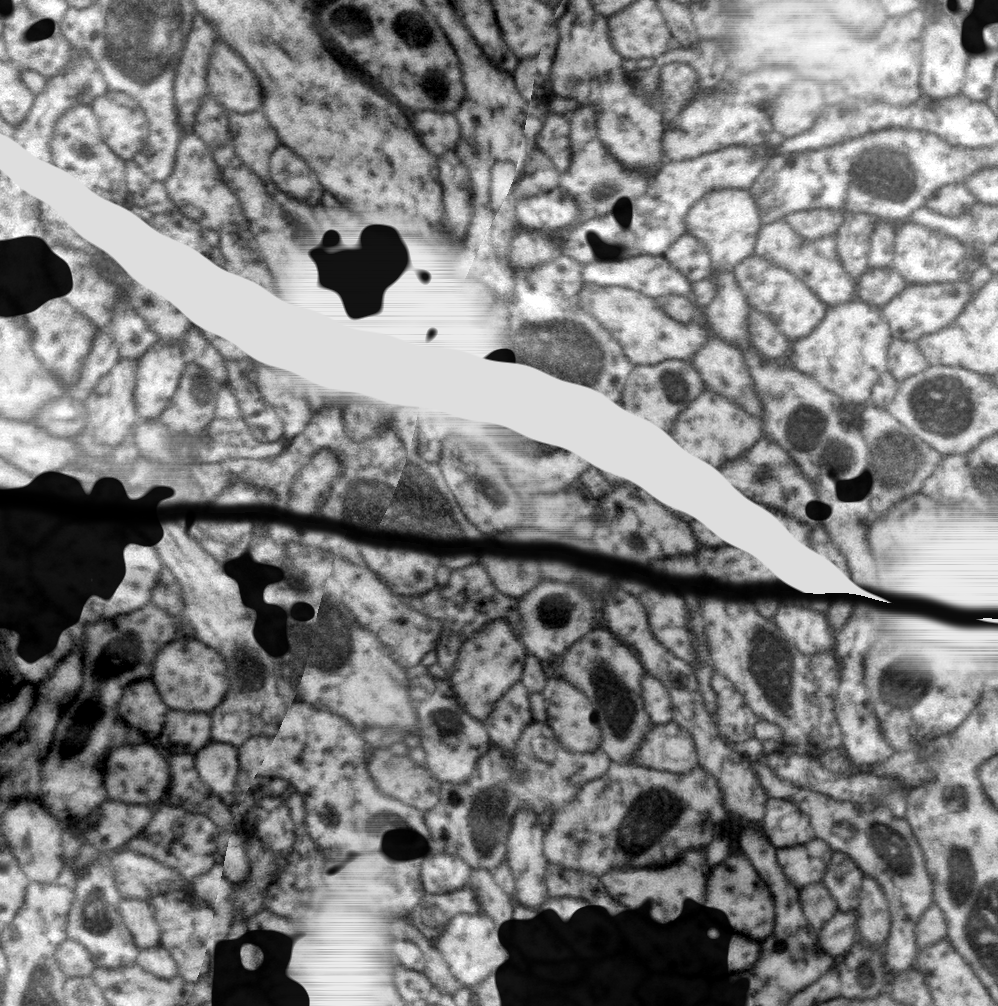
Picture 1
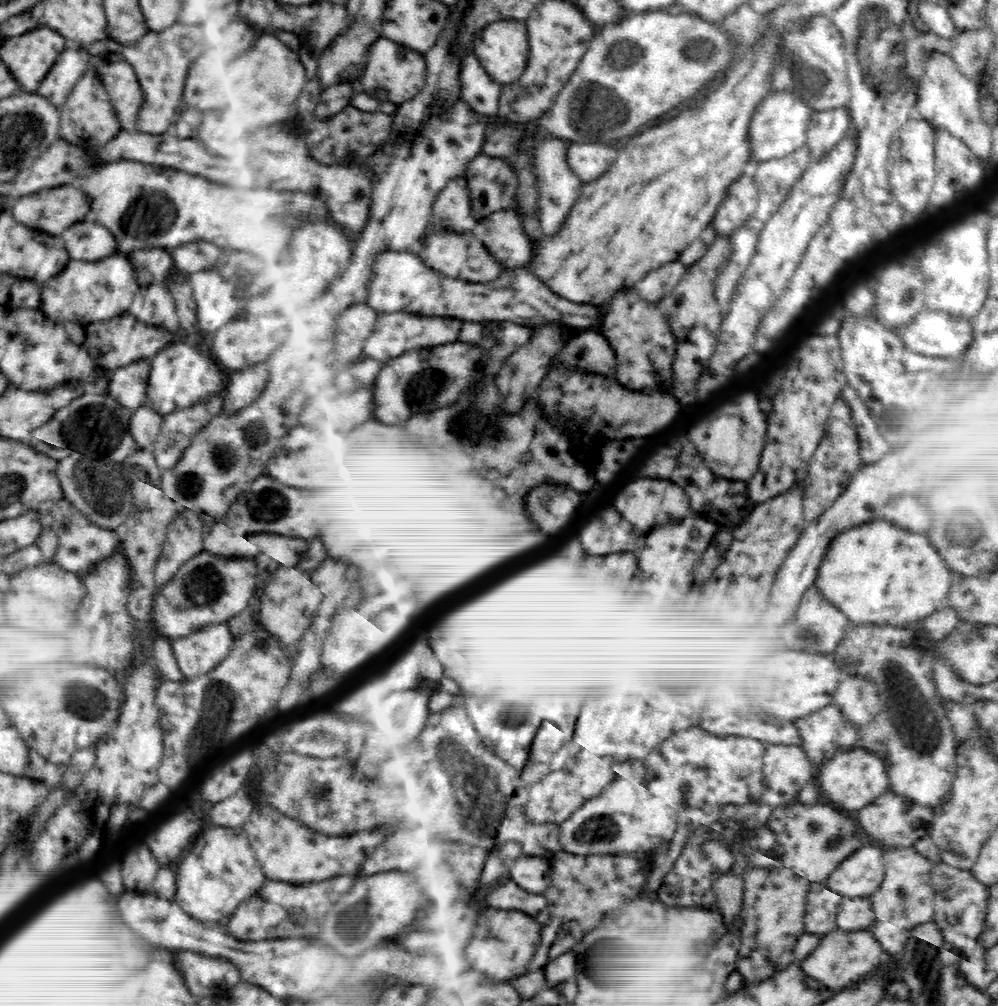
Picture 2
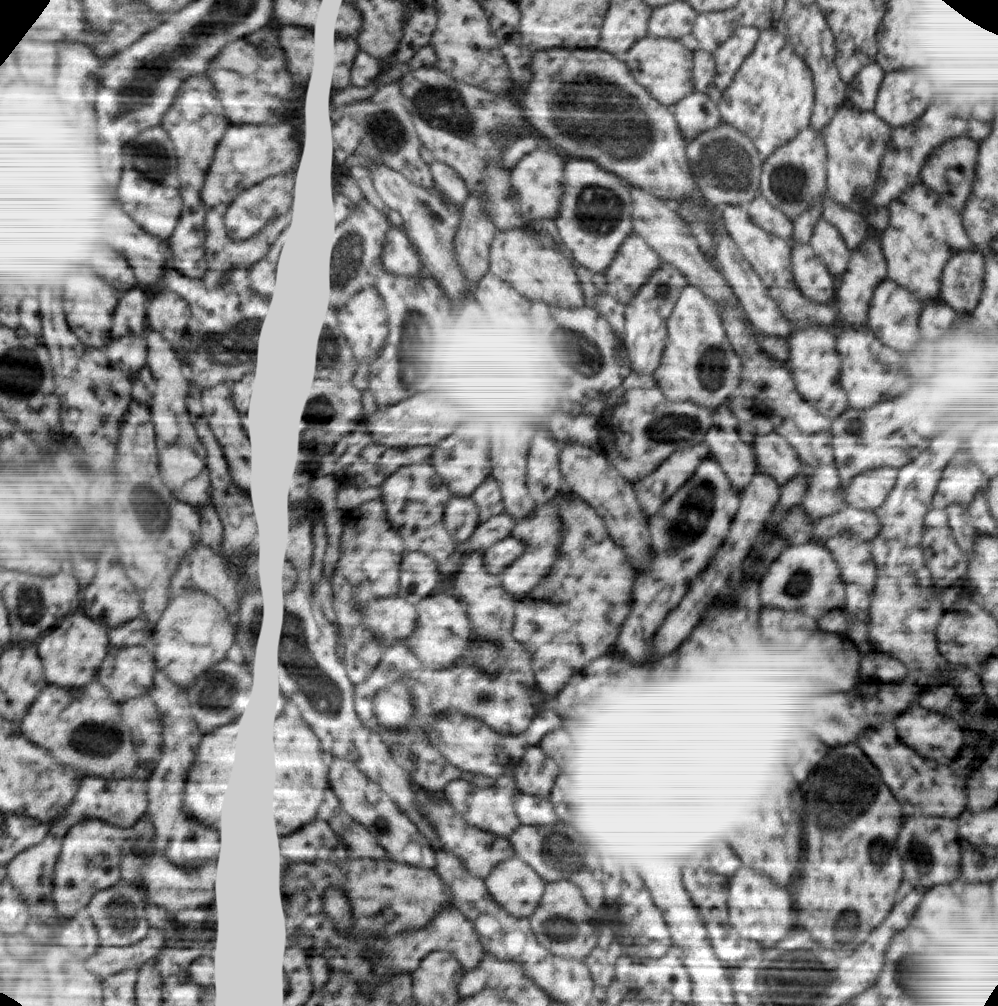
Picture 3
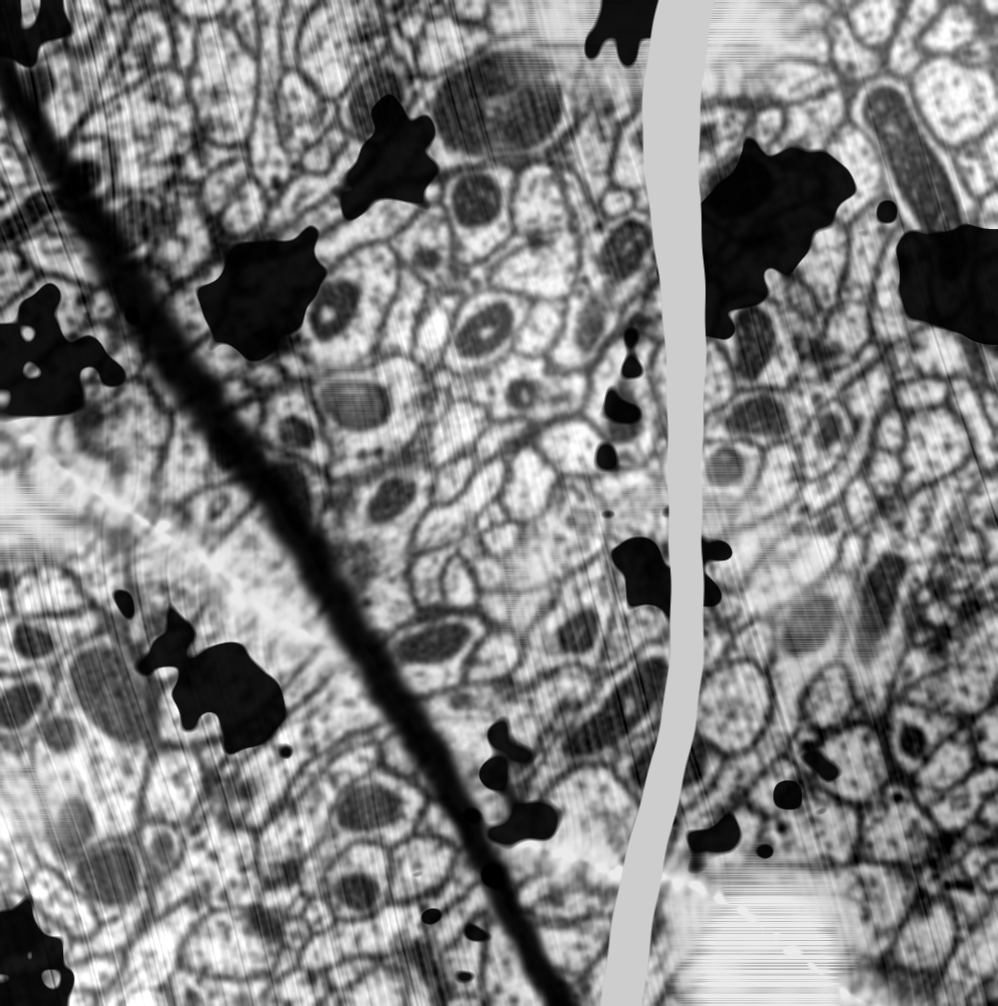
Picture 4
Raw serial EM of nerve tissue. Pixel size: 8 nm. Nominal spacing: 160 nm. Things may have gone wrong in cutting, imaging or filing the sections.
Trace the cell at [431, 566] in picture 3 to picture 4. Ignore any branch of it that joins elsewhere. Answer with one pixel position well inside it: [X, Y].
[529, 603]

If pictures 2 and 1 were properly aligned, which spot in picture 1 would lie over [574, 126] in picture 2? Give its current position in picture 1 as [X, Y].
[450, 101]

